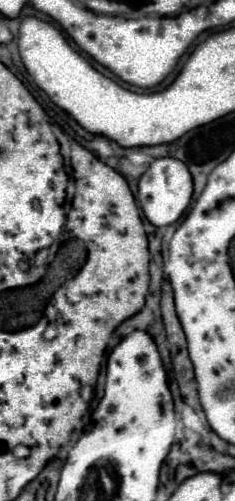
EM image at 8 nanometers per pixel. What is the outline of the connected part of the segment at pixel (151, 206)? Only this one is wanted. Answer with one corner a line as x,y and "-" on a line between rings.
173,157
155,159
139,179
139,195
137,195
137,199
139,199
139,205
145,211
145,217
155,227
167,227
167,225
175,223
185,213
185,209
189,207
191,195
193,195
191,173
189,173
187,165
183,165
183,161
173,159

